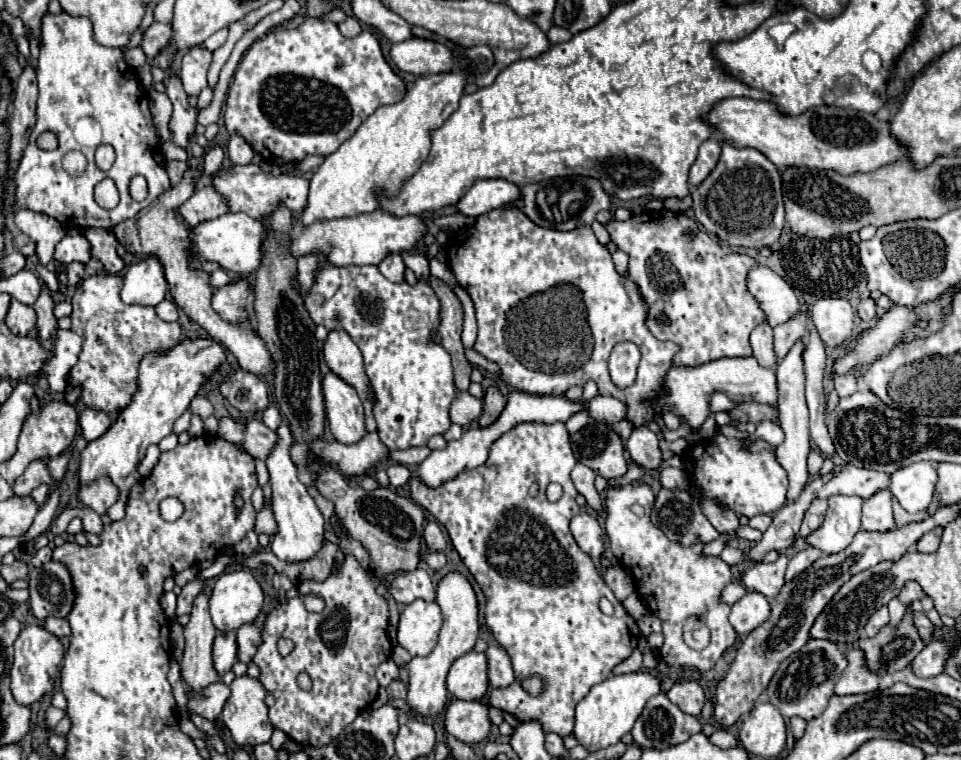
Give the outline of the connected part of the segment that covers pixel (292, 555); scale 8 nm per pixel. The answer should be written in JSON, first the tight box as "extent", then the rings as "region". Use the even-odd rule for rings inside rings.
{"extent":[266,422,324,564],"region":[[[286,422],[278,428],[278,436],[280,436],[280,442],[276,444],[276,450],[266,460],[270,482],[272,482],[272,510],[278,522],[278,532],[272,536],[270,550],[280,560],[294,564],[294,562],[304,562],[304,560],[314,558],[324,546],[324,516],[320,514],[312,496],[306,492],[306,486],[298,480],[298,470],[292,458],[288,458],[288,446],[292,444],[292,432]]]}

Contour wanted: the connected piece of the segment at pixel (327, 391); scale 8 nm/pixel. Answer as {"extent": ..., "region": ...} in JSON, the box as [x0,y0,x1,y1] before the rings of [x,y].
{"extent":[322,372,364,444],"region":[[[328,372],[322,380],[330,432],[340,444],[356,444],[364,434],[364,408],[352,386]]]}

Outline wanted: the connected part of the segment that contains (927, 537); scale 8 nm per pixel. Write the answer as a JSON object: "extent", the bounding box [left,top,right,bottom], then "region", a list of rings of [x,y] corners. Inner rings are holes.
{"extent":[918,528,942,554],"region":[[[934,528],[930,530],[928,534],[924,534],[920,540],[918,540],[918,552],[924,552],[924,554],[930,554],[930,552],[936,552],[938,546],[940,546],[940,538],[942,538],[942,528]]]}

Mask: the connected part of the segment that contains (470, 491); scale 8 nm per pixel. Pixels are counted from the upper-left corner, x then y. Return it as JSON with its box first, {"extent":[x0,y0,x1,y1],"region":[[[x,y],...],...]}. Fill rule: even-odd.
{"extent":[408,422,640,738],"region":[[[524,422],[504,432],[490,446],[490,456],[482,466],[464,470],[458,478],[446,482],[436,490],[424,486],[418,478],[410,480],[408,484],[410,496],[430,514],[434,514],[436,520],[448,530],[456,552],[486,596],[486,626],[512,658],[512,668],[516,674],[514,684],[504,690],[490,688],[488,702],[494,708],[516,716],[520,722],[536,720],[542,724],[542,730],[546,734],[554,732],[562,738],[572,734],[574,708],[580,698],[584,698],[584,694],[588,694],[592,686],[612,676],[612,668],[632,654],[632,650],[638,646],[640,636],[634,618],[624,610],[620,602],[616,602],[616,596],[604,584],[602,576],[598,576],[598,570],[590,556],[578,548],[570,534],[570,520],[582,512],[576,504],[578,492],[570,478],[574,464],[576,458],[570,448],[570,436],[562,422],[556,422],[552,426],[536,426],[536,422]],[[534,480],[538,480],[540,484],[536,498],[528,494]],[[550,482],[558,482],[564,488],[562,500],[554,504],[544,496],[544,490]],[[602,596],[614,604],[612,616],[600,612],[598,602]],[[530,676],[538,676],[544,682],[544,690],[538,696],[528,694],[520,686],[520,680]]]}

